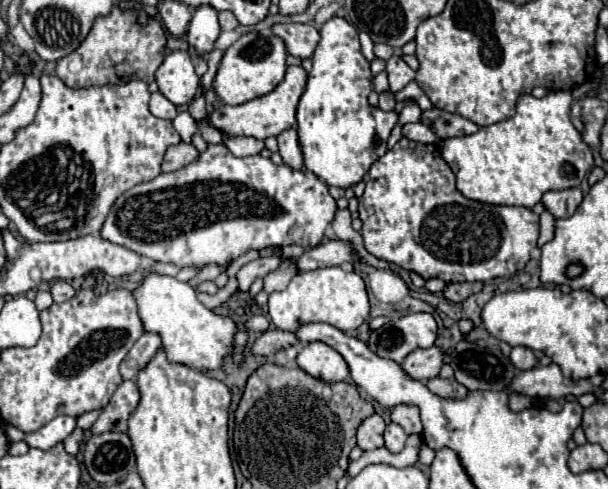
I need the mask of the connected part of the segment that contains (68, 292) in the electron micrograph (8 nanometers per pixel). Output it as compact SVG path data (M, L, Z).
M56 280L50 288L50 294L52 294L54 302L66 302L74 296L74 288L66 280Z

